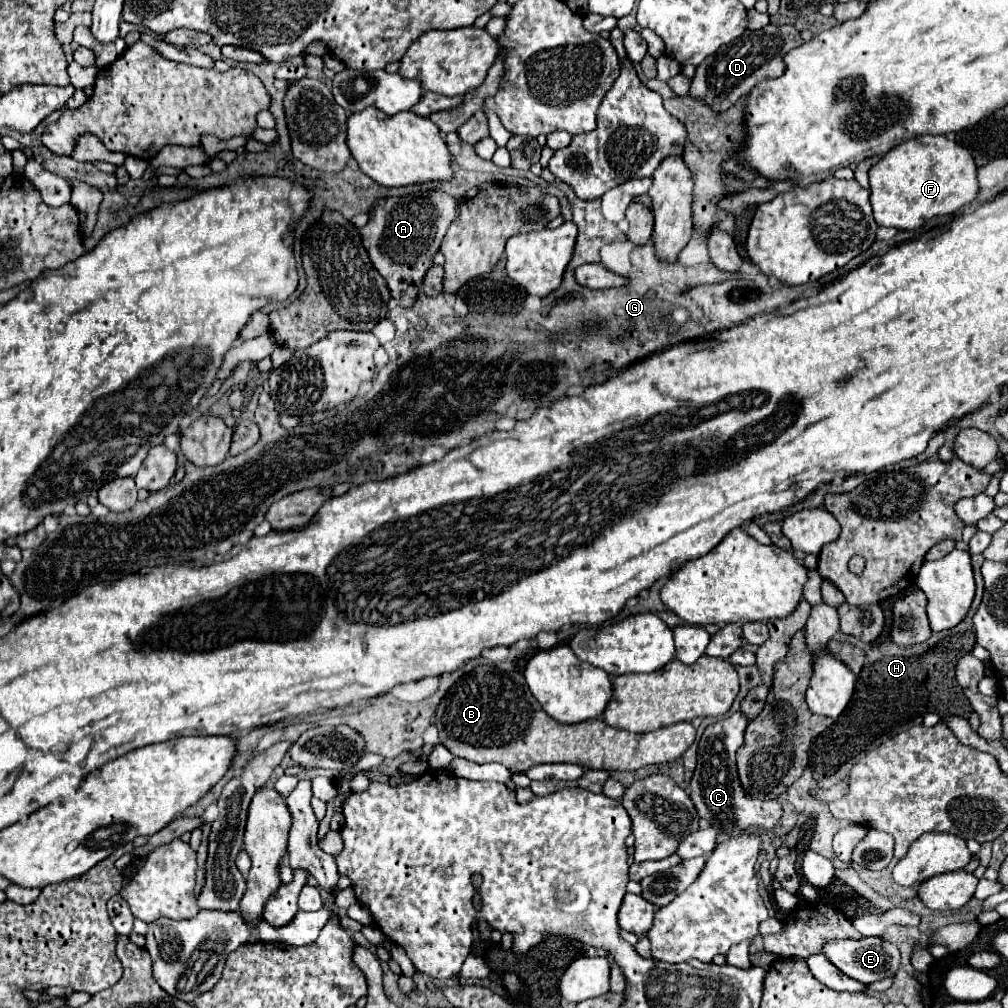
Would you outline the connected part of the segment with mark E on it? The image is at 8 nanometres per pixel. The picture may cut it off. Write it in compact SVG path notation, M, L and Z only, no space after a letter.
M860 938L860 940L832 940L832 942L824 942L822 946L822 954L846 976L858 980L858 982L866 982L872 984L876 980L882 980L886 976L894 976L900 964L900 954L898 948L890 942L886 942L884 938Z

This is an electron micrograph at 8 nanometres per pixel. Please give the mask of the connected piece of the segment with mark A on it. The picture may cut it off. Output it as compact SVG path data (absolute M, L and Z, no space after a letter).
M432 188L424 194L420 192L420 194L382 198L368 212L370 220L360 230L364 248L374 268L386 280L392 292L392 298L402 308L414 306L422 288L424 274L434 266L432 258L440 250L440 242L444 234L448 232L448 226L456 222L458 206L460 206L460 200L456 196L450 196L440 188Z

